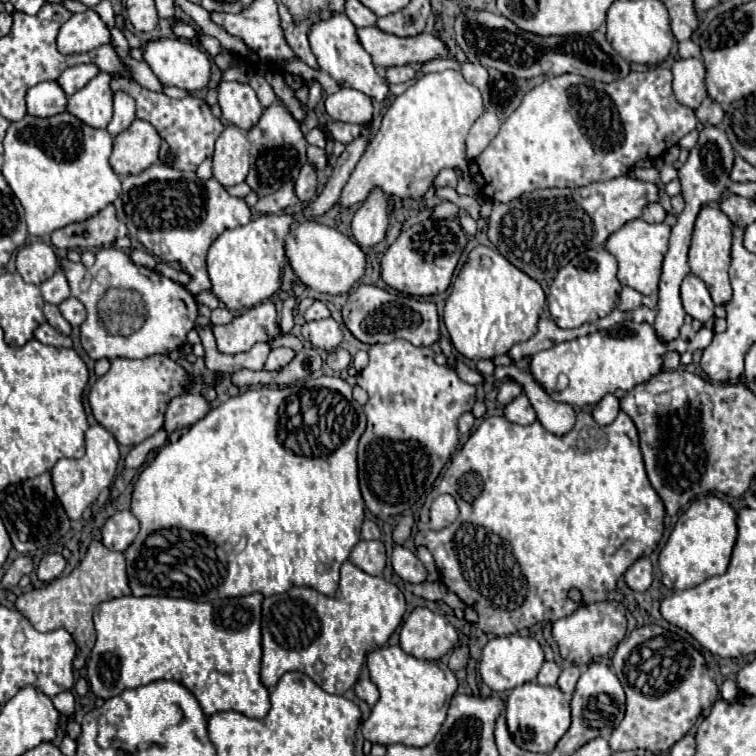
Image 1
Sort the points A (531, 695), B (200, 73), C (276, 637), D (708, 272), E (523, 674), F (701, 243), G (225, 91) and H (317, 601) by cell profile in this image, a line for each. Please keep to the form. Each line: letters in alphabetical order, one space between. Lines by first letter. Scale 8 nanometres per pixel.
A
B
C H
D F
E
G

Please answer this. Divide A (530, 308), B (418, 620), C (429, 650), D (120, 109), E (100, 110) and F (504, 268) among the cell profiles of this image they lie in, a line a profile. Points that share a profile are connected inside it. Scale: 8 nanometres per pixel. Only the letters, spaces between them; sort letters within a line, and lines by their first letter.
A F
B C
D
E

